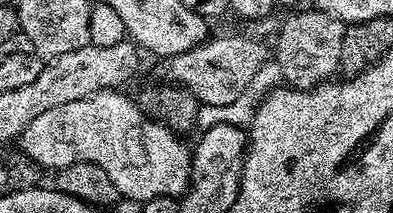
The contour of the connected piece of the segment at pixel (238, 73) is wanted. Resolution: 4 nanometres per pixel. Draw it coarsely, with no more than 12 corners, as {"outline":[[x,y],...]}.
{"outline":[[239,34],[162,59],[164,83],[233,104],[269,50]]}

